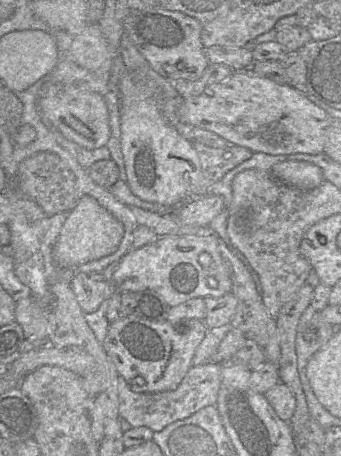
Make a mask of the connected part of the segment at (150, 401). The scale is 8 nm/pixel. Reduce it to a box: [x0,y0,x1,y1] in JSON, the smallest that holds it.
[119,362,221,432]

